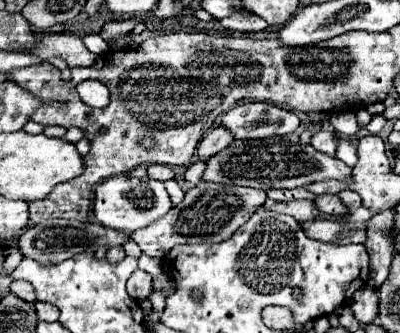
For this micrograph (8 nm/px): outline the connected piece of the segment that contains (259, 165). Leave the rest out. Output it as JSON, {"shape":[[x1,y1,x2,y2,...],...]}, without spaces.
{"shape":[[289,133,283,137,251,139,251,141,237,139,227,149,213,155,205,164,203,181,233,183,243,187,255,187,261,191,295,189,325,179,339,179,339,181,351,179,351,169,343,161,317,151,313,145,303,145,297,133]]}

